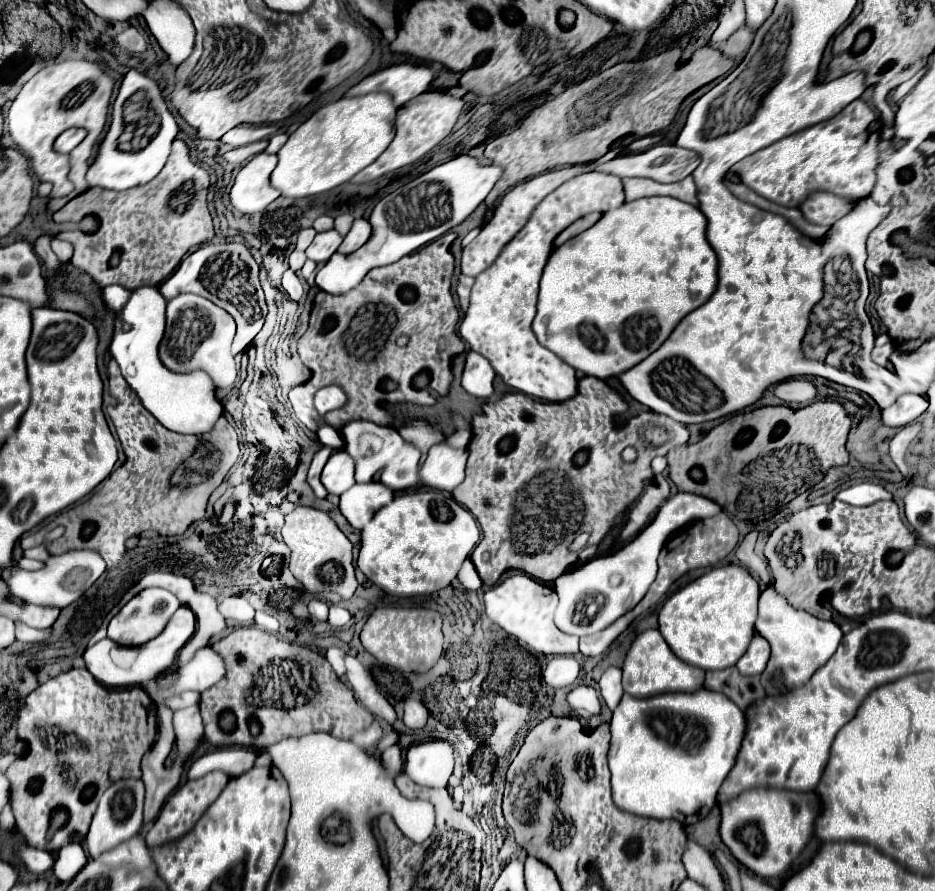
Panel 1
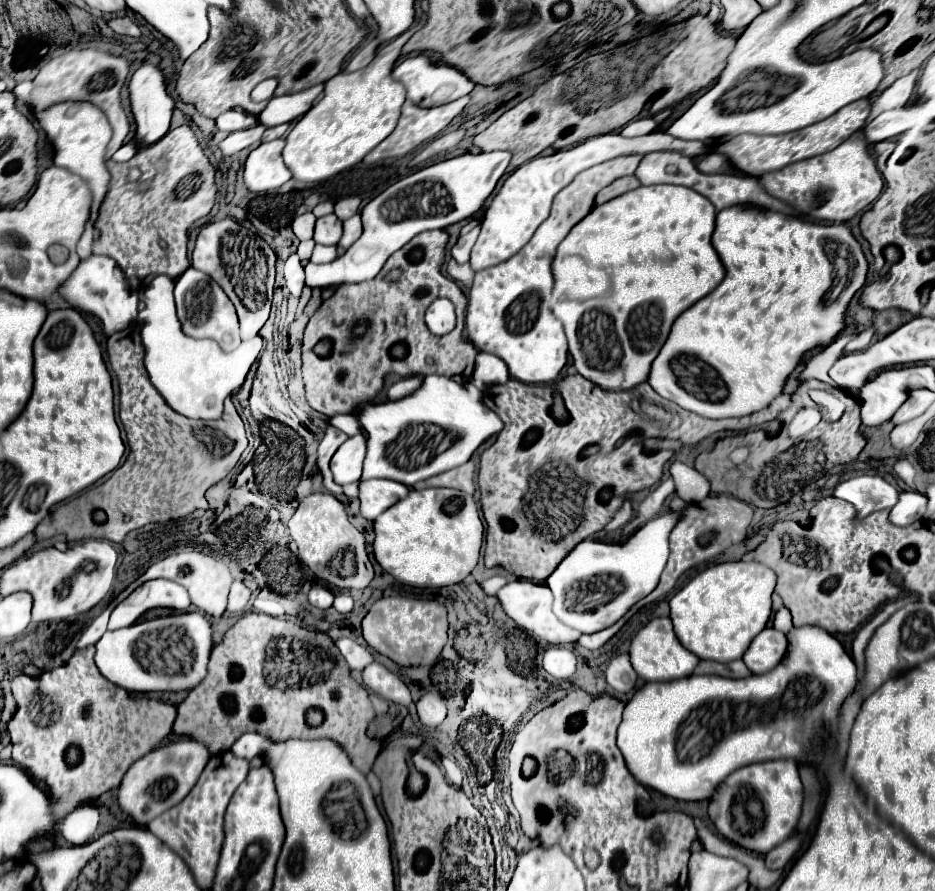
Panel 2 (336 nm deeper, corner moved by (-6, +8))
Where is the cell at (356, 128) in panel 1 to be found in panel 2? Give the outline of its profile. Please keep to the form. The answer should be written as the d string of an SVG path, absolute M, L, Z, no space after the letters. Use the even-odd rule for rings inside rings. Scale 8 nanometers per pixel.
M416 23L398 39L384 43L366 69L354 73L338 73L326 81L324 97L294 125L286 137L282 157L296 181L326 181L340 171L354 167L378 143L382 143L386 135L394 131L406 89L402 83L390 77L390 71L394 69L404 43L416 29L420 29L418 25L420 23Z

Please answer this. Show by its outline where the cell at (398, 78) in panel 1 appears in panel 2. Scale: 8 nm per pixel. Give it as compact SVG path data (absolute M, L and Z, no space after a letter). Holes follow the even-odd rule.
M416 55L416 57L404 59L400 65L394 67L392 77L406 87L406 99L414 101L420 107L444 105L458 97L468 95L474 89L474 83L462 71L458 71L456 67L450 67L450 65L434 65L426 55Z

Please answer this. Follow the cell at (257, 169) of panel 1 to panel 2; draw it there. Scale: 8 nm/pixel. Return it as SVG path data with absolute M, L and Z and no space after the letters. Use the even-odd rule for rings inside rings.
M274 139L256 147L244 165L244 185L256 195L266 195L284 185L292 173L282 161L284 139Z

